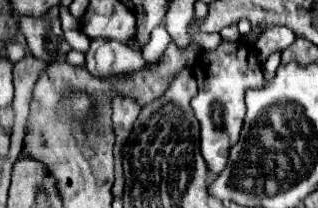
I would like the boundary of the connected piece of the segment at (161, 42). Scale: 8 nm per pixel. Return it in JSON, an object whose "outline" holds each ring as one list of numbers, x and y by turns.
{"outline":[[159,26,159,28,155,28,153,30,153,34,151,34,151,40,149,40,149,44,143,48,143,56,147,58,147,60,159,60,159,56,165,52,165,48,169,46,169,42,171,42,171,36,167,34,167,30,163,28,163,26]]}

